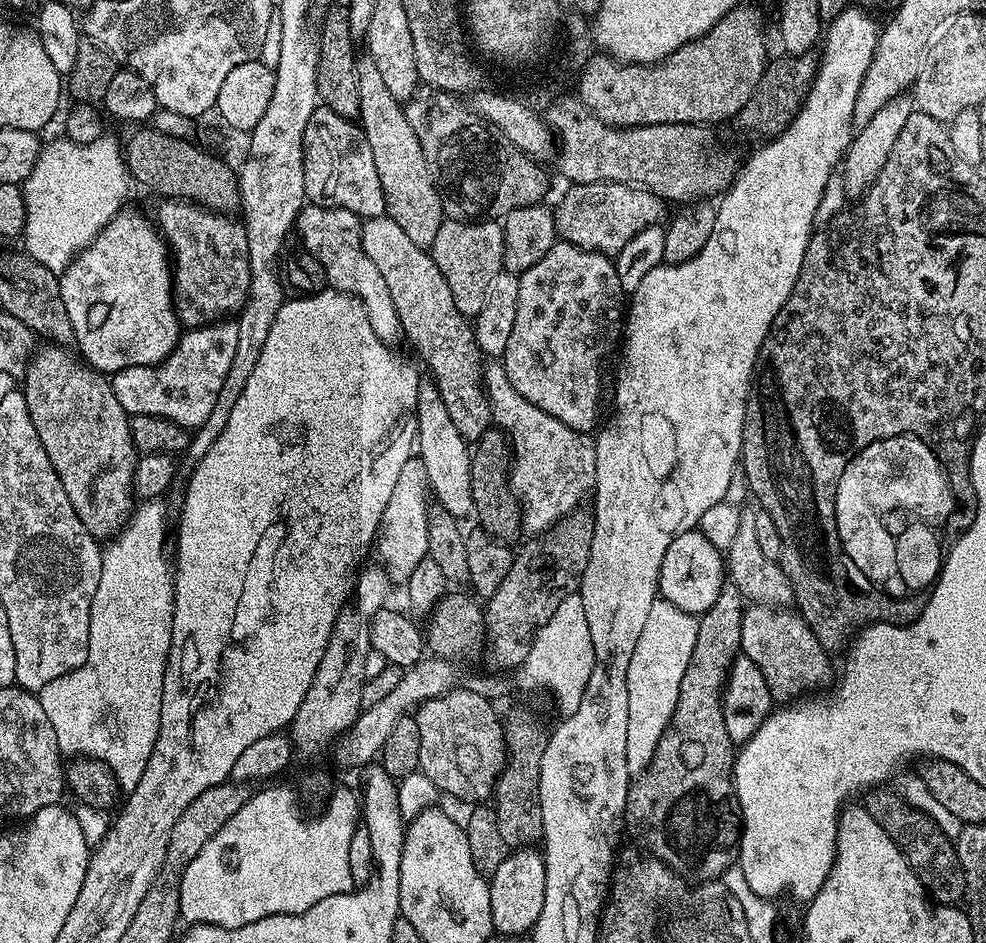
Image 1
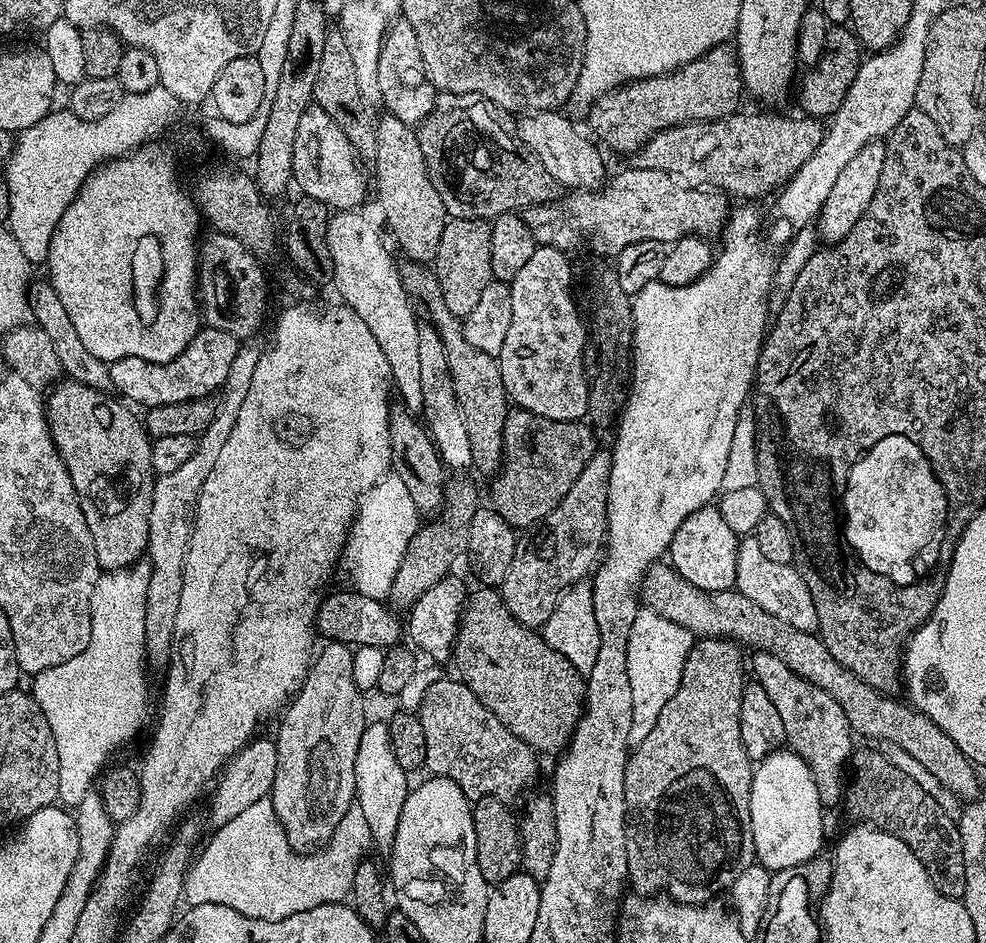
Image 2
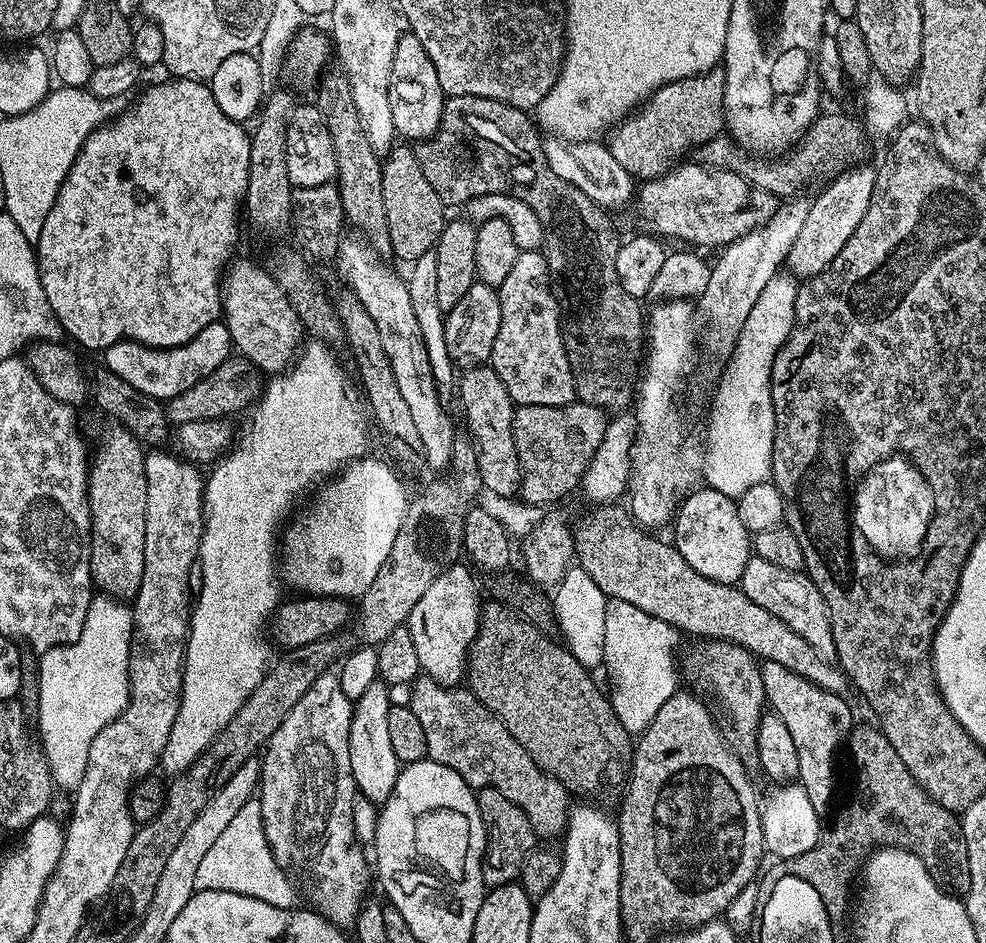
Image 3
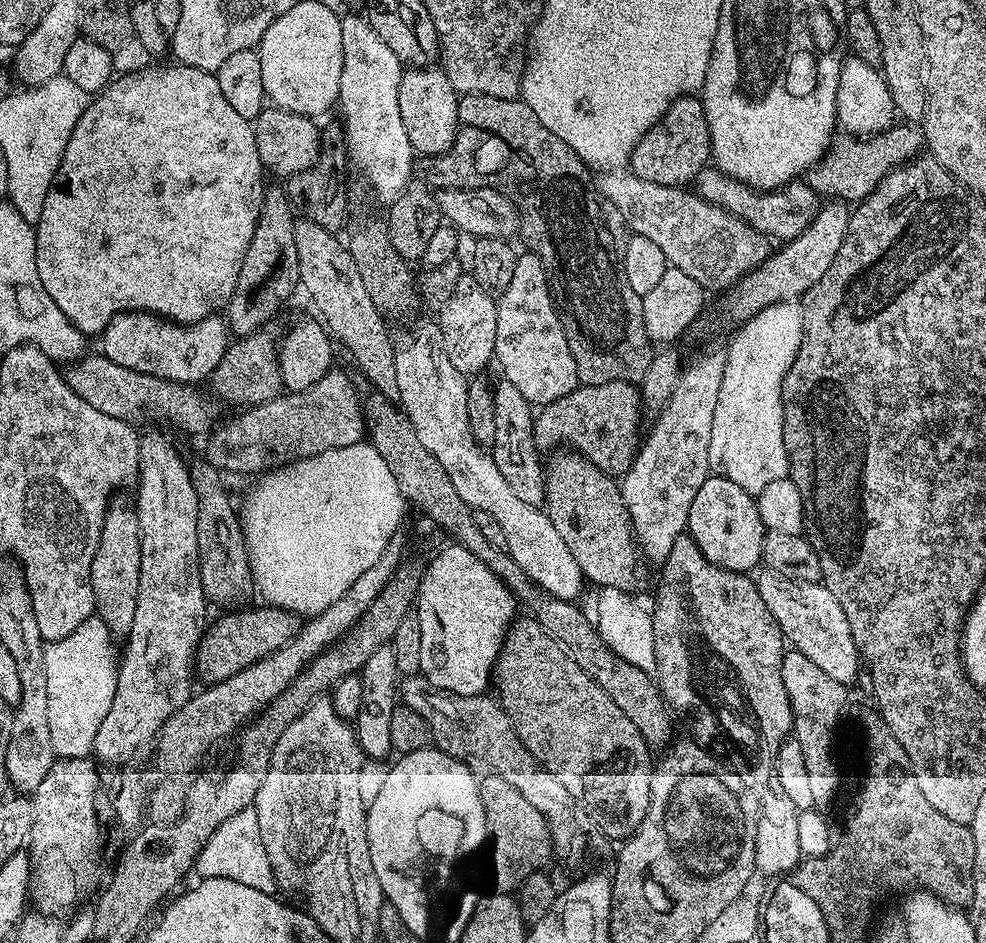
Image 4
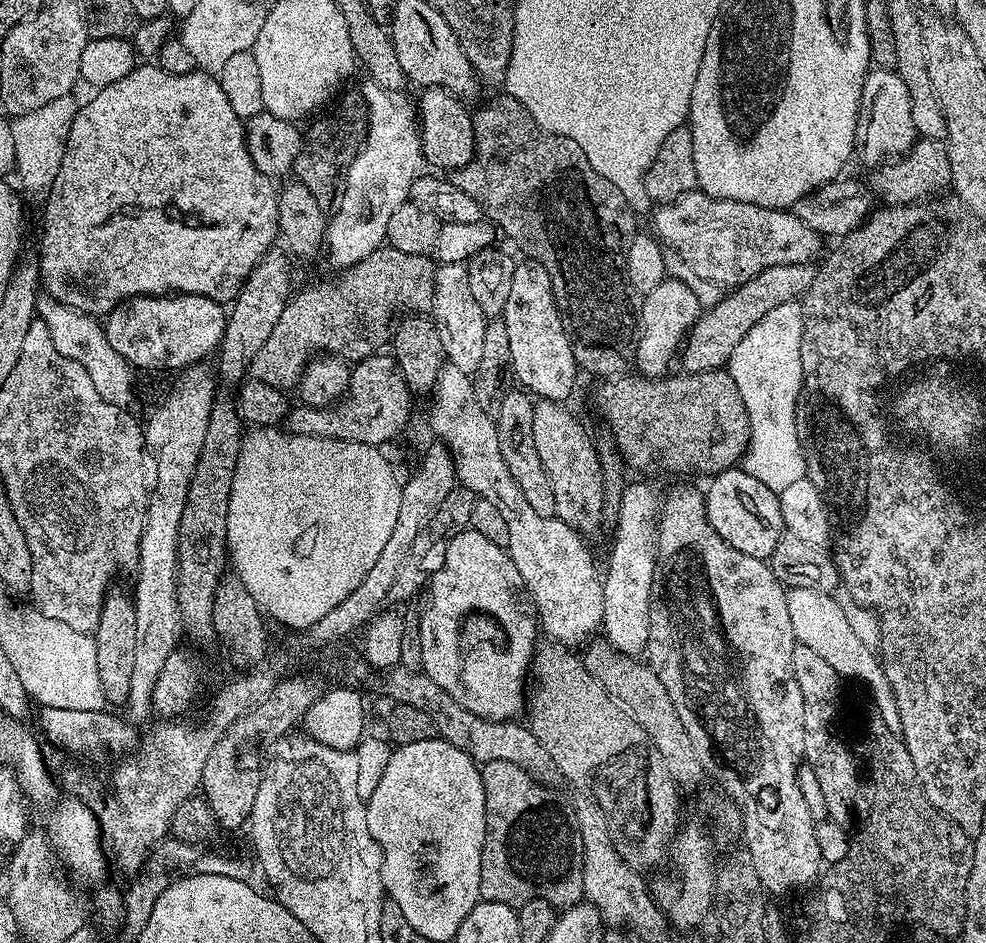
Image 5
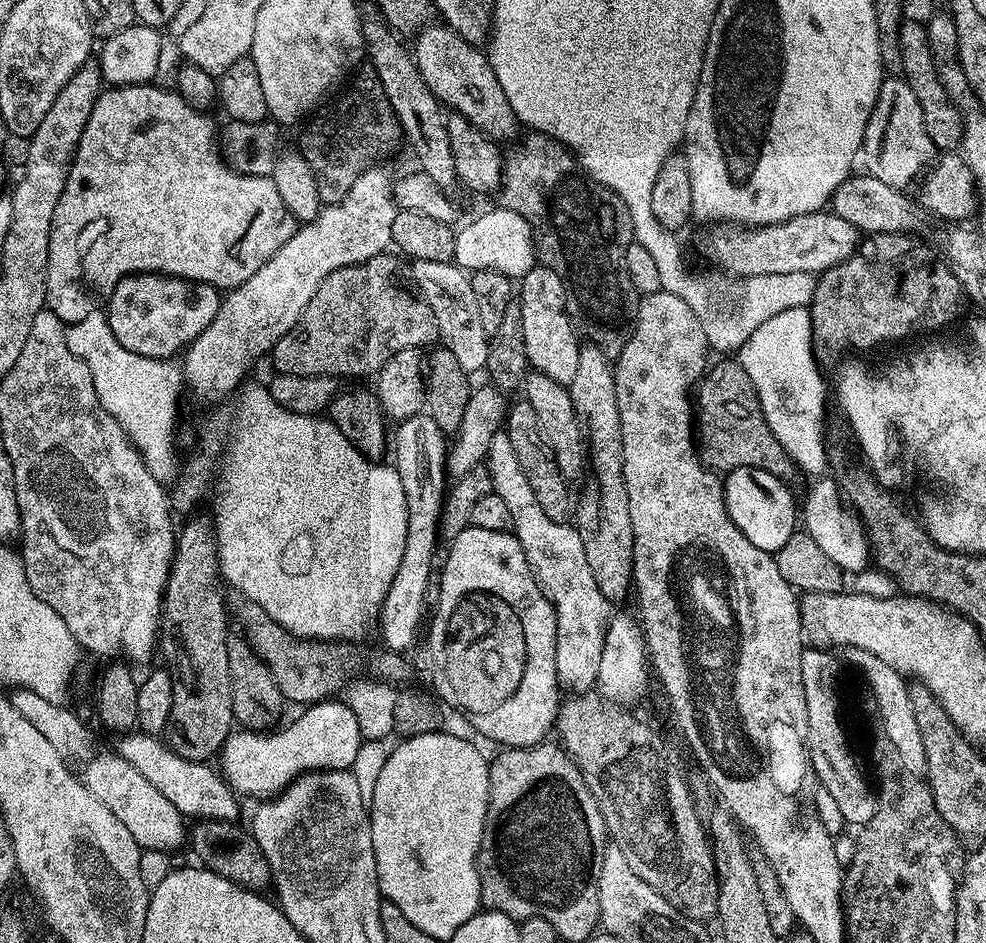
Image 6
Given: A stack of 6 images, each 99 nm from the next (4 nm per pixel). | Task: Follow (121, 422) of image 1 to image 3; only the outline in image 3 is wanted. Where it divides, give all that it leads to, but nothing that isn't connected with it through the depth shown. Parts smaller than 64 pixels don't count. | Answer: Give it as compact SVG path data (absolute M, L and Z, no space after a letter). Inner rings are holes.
M117 422L100 432L96 452L91 453L88 469L88 505L92 515L92 548L88 551L88 571L101 593L121 602L135 601L142 586L144 547L146 546L146 448L139 444L137 433Z

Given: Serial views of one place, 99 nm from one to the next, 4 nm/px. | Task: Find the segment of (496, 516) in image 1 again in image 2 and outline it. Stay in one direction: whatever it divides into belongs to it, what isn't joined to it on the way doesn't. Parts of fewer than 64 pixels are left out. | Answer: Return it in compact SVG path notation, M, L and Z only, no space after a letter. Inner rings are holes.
M509 407L502 430L504 462L490 480L490 507L517 530L539 525L566 498L572 480L586 470L586 462L598 451L596 436L591 430L587 423L578 420L551 420L524 408Z

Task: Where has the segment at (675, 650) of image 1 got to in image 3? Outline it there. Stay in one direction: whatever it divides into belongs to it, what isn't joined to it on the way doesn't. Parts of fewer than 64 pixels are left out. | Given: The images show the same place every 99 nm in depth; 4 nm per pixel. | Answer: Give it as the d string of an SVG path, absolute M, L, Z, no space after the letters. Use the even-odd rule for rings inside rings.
M620 599L606 602L606 636L604 661L616 678L619 690L611 695L612 708L623 728L631 736L639 736L654 720L658 710L678 690L678 662L674 650L680 638L677 629L646 614Z

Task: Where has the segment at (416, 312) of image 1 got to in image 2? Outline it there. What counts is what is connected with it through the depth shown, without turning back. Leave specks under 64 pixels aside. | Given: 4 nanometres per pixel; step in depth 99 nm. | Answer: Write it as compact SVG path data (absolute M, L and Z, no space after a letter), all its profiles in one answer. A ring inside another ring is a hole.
M415 262L405 263L404 266L408 275L408 281L404 283L405 290L408 291L409 297L417 301L424 300L425 306L428 307L427 319L439 332L444 343L450 378L453 379L454 394L460 404L461 416L470 440L470 451L473 455L471 467L480 471L485 478L491 477L500 471L504 462L502 430L510 407L508 395L502 386L500 361L490 354L482 354L482 350L474 350L474 346L466 342L461 317L450 314L450 310L446 310L446 302L442 302L442 294L436 277L427 267Z

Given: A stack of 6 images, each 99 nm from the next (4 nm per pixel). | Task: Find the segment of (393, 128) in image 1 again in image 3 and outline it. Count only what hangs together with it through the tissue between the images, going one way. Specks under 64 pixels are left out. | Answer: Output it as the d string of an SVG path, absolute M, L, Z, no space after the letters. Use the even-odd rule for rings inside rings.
M400 142L395 145L383 157L382 160L382 202L386 202L386 222L390 234L391 255L397 256L400 262L420 262L422 254L433 251L440 235L446 227L446 215L444 216L445 201L440 200L432 186L427 182L422 166L416 157L415 147Z

